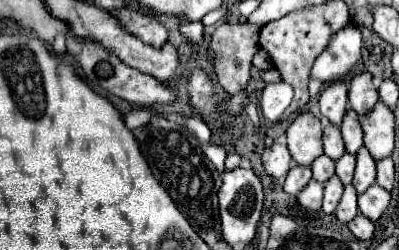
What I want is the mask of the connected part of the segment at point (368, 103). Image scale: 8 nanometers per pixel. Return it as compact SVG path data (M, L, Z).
M360 73L350 81L350 91L348 91L348 101L350 107L364 117L366 113L372 111L372 107L378 101L378 89L372 83L372 75L370 73Z

